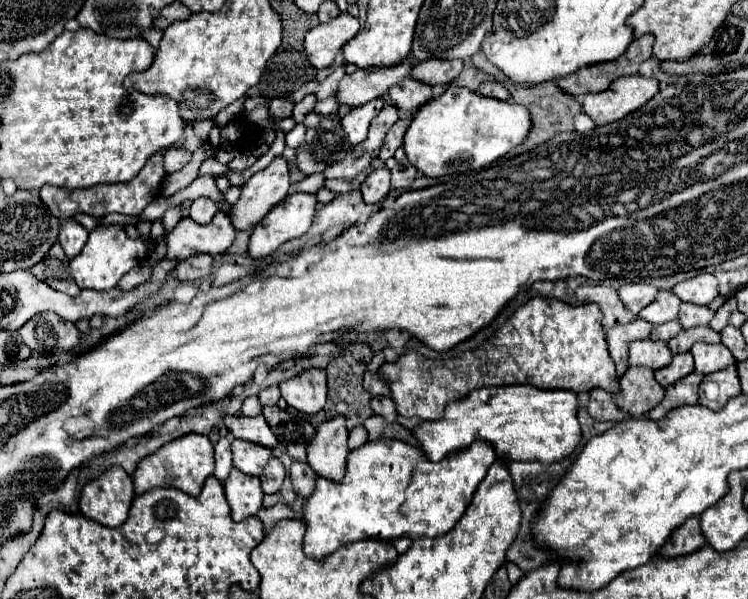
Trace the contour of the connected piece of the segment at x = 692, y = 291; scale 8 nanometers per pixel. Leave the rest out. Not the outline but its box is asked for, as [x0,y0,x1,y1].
[671,273,719,305]

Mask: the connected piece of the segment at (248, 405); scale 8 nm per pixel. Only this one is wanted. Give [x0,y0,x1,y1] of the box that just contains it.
[241,395,261,415]

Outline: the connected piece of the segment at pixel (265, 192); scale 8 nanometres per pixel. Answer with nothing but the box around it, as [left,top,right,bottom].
[231,157,291,229]

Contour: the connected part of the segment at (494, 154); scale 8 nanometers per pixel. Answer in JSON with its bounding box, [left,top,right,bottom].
[403,85,531,179]

